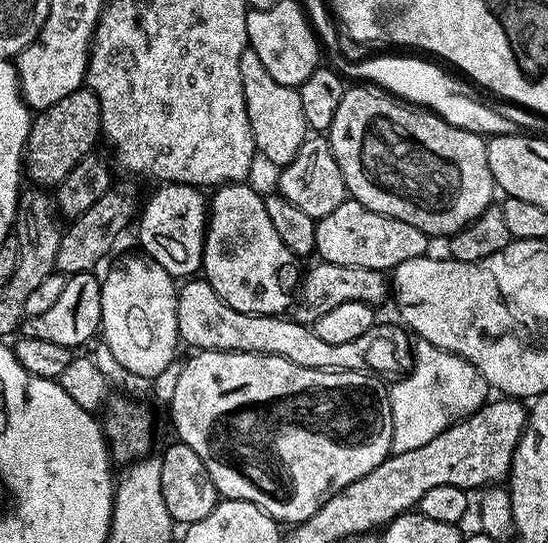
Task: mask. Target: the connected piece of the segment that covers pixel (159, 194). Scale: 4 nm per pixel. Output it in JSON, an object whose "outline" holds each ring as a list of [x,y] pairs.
{"outline":[[[171,182],[168,184],[161,184],[156,187],[158,190],[154,192],[153,195],[150,196],[149,199],[145,202],[145,207],[140,207],[139,217],[136,219],[135,227],[137,226],[137,238],[141,241],[140,249],[144,251],[144,253],[150,258],[153,258],[155,261],[162,265],[166,271],[173,276],[174,279],[177,280],[185,280],[190,276],[196,275],[198,271],[201,270],[201,257],[203,256],[203,248],[205,247],[205,228],[207,225],[207,198],[198,187],[195,186],[184,186],[182,182]]]}

